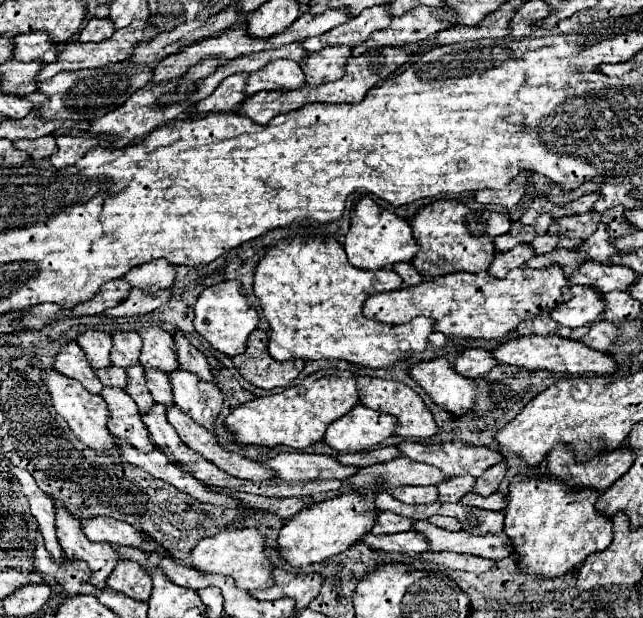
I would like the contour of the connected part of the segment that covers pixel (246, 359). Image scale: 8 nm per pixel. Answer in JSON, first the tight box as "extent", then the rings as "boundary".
{"extent":[233,330,305,390],"boundary":[[[253,330],[247,340],[245,354],[235,356],[233,364],[247,382],[271,390],[291,384],[303,370],[305,360],[273,360],[267,352],[267,334],[263,330]]]}

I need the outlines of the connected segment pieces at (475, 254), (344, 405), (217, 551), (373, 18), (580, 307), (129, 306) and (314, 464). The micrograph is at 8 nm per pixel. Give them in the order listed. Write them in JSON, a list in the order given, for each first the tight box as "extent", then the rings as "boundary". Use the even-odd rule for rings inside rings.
[{"extent":[410,200,511,278],"boundary":[[[435,200],[421,208],[410,221],[413,236],[421,250],[413,258],[413,266],[421,276],[435,278],[451,272],[483,272],[495,258],[495,238],[509,232],[511,220],[501,212],[471,210],[455,200]]]},{"extent":[225,372,359,448],"boundary":[[[319,372],[307,376],[301,384],[291,386],[279,394],[255,398],[251,402],[235,408],[225,426],[235,434],[239,444],[257,444],[257,446],[291,446],[291,448],[307,448],[319,442],[331,422],[345,416],[351,408],[359,404],[359,390],[355,376],[349,374],[331,374]]]},{"extent":[191,530,273,590],"boundary":[[[233,530],[233,532],[221,532],[215,534],[211,538],[203,538],[191,552],[191,560],[193,560],[193,568],[199,570],[201,574],[223,574],[223,576],[231,576],[235,580],[237,588],[243,590],[255,590],[255,588],[267,588],[269,584],[273,584],[271,580],[271,562],[269,558],[263,554],[263,546],[265,540],[263,536],[253,530]]]},{"extent":[303,6,393,52],"boundary":[[[373,6],[361,12],[359,16],[347,20],[345,24],[333,28],[331,32],[325,32],[317,38],[303,40],[303,44],[309,52],[319,52],[321,48],[335,46],[335,44],[345,44],[353,48],[363,44],[371,36],[371,32],[387,28],[391,24],[391,18],[393,16],[389,12],[389,6]]]},{"extent":[551,286,605,328],"boundary":[[[571,286],[573,298],[551,312],[551,318],[561,326],[579,328],[601,320],[605,310],[603,296],[589,286]]]},{"extent":[101,288,171,318],"boundary":[[[137,288],[129,290],[129,296],[125,300],[121,300],[117,306],[101,312],[101,316],[105,318],[123,318],[123,316],[143,316],[149,314],[153,310],[157,310],[163,302],[167,302],[171,296],[169,290],[165,292],[157,292],[153,296],[145,296],[143,292],[137,292]]]},{"extent":[261,452,357,482],"boundary":[[[279,452],[261,460],[263,466],[275,472],[277,480],[303,482],[303,480],[345,480],[357,472],[355,466],[343,466],[333,456],[305,454],[305,452]]]}]

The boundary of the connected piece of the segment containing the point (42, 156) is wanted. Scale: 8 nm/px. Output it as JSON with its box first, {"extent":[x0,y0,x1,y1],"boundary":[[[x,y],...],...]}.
{"extent":[15,136,57,162],"boundary":[[[43,136],[43,138],[35,138],[35,140],[21,140],[21,142],[15,142],[15,148],[27,152],[35,162],[47,160],[53,152],[57,152],[55,136]]]}

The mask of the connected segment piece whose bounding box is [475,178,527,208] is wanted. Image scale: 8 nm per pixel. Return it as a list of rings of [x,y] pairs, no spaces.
[[[517,178],[507,184],[503,190],[483,190],[483,192],[477,192],[475,198],[477,202],[481,204],[497,204],[497,206],[505,206],[505,208],[513,208],[517,206],[517,202],[521,200],[523,192],[525,192],[525,186],[527,184],[519,184]]]

